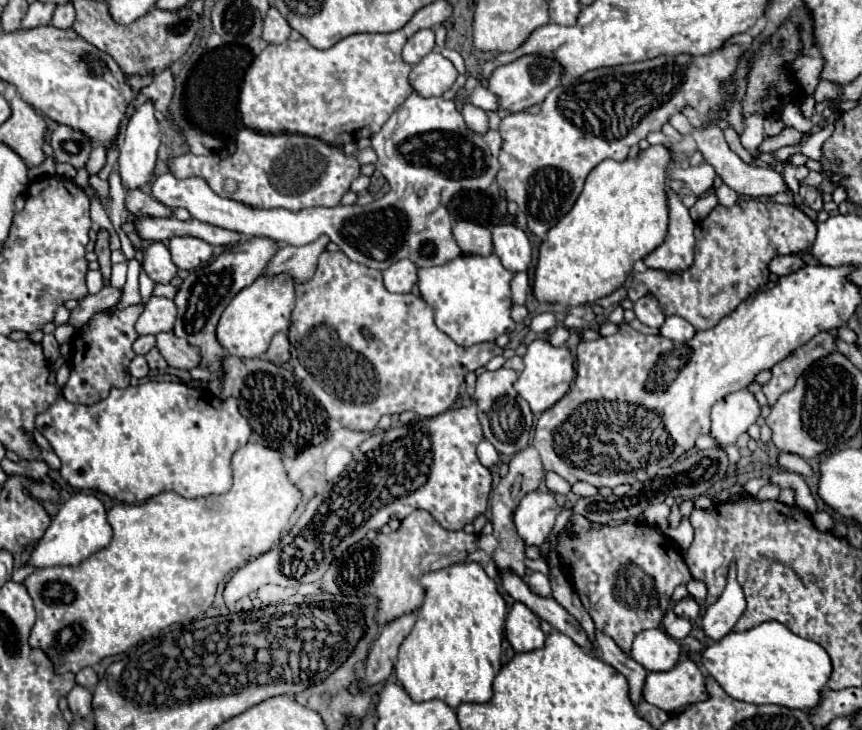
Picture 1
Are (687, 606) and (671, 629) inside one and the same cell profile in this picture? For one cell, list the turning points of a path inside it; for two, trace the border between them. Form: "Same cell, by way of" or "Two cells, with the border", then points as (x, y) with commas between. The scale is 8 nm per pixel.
Two cells, with the border (672, 608), (676, 616), (687, 618), (691, 620), (693, 623)

